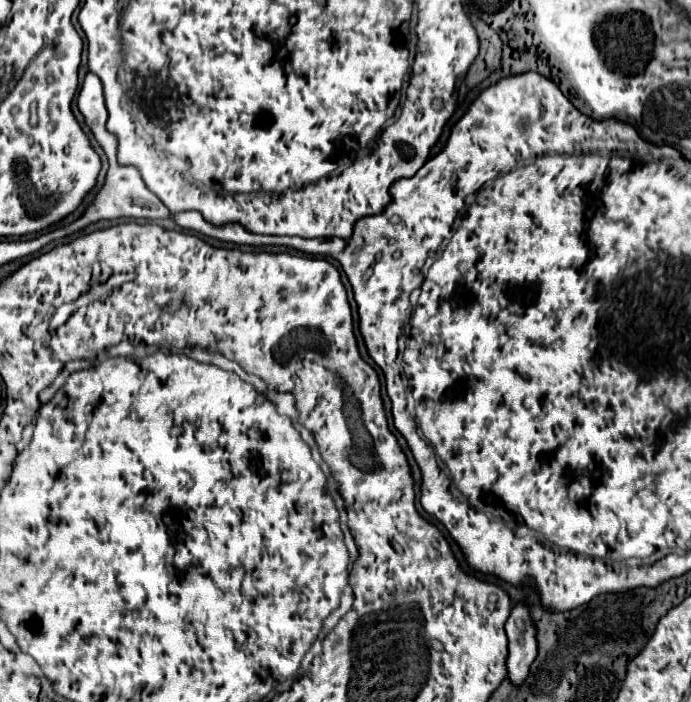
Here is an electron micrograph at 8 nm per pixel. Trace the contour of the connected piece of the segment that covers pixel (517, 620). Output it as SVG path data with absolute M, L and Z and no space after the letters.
M519 604L511 610L511 616L505 624L505 632L509 638L509 656L507 656L507 680L513 686L521 686L527 676L531 662L537 656L535 642L535 626L531 624L529 608Z

